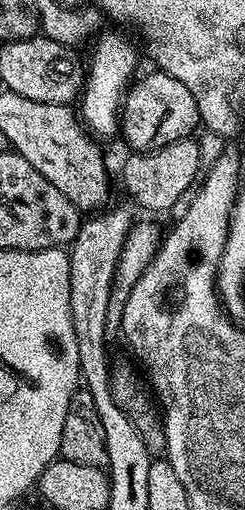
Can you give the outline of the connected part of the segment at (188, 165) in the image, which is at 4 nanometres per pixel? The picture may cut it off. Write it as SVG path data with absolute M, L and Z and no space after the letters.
M194 138L177 140L155 152L134 152L122 164L123 186L140 207L150 212L168 211L186 191L189 193L195 187L199 176L200 150Z

